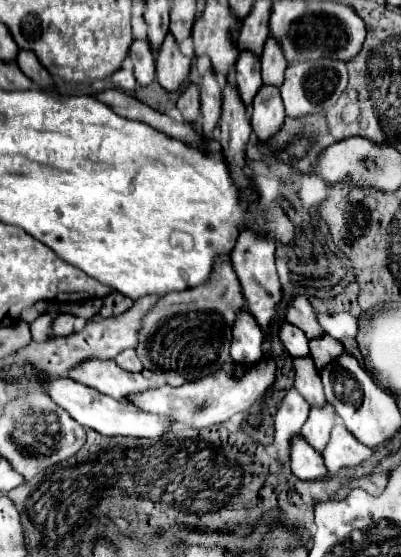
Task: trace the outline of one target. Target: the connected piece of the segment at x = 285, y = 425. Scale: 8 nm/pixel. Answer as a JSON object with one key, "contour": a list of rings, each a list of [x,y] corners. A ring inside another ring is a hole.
{"contour":[[[292,387],[286,391],[282,405],[276,413],[276,439],[274,445],[278,449],[278,457],[282,463],[288,461],[288,453],[290,453],[290,437],[300,433],[306,417],[308,417],[308,403],[304,403],[304,397]]]}

